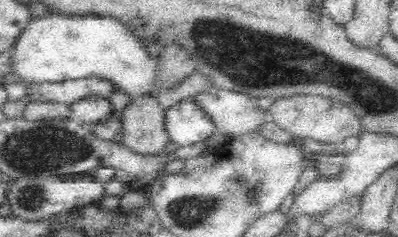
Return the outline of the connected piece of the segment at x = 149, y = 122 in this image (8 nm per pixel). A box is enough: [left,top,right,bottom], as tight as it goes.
[120,95,172,157]

